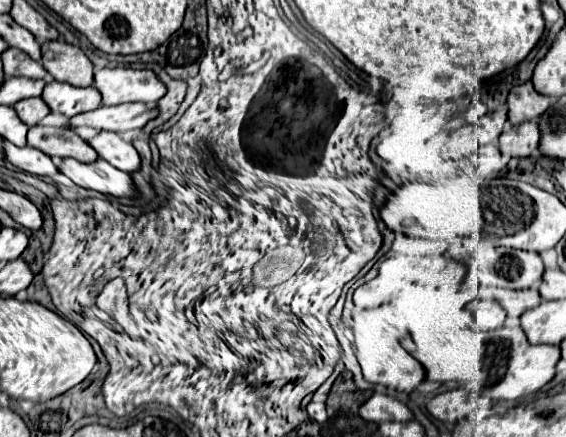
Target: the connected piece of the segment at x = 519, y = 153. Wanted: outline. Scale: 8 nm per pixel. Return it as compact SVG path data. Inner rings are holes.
M525 121L501 133L499 147L511 157L529 157L539 147L539 127L535 121Z

